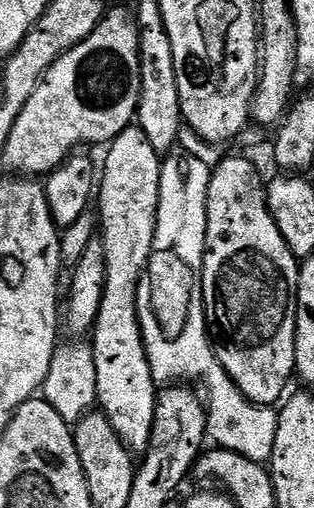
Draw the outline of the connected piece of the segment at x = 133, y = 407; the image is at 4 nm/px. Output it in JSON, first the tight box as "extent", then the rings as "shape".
{"extent":[89,126,163,454],"shape":[[[138,126],[121,130],[121,134],[117,134],[117,138],[110,141],[107,150],[107,161],[103,166],[101,164],[101,183],[97,188],[97,204],[99,200],[97,215],[101,239],[105,246],[105,294],[101,298],[101,310],[97,314],[97,322],[89,340],[97,370],[95,398],[98,407],[109,418],[113,430],[117,430],[123,445],[132,453],[142,454],[146,452],[153,434],[159,392],[145,350],[143,331],[139,325],[139,284],[145,278],[147,263],[155,242],[163,166],[161,154],[153,150],[149,138],[145,138],[145,130],[141,130]]]}

